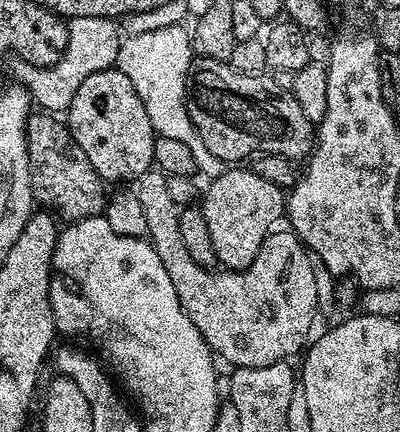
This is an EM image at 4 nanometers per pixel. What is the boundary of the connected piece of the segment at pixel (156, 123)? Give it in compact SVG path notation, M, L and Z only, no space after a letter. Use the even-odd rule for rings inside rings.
M176 24L136 37L125 37L118 46L116 67L128 74L128 82L136 86L136 94L140 102L144 102L144 110L148 111L155 135L175 139L188 146L195 161L195 169L202 172L205 179L211 180L224 172L226 166L204 146L188 114L186 89L192 67L192 36L184 29L182 24Z

